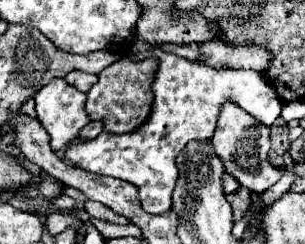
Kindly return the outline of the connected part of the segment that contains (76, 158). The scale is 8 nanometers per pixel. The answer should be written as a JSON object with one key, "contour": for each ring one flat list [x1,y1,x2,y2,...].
{"contour":[[154,47,150,53,158,59,158,69,152,81,154,105,146,123,132,133,116,135,103,131,95,139,70,143,64,157,84,171,118,177,138,185,144,211,158,215,170,209,170,195,178,181,176,155,186,147,188,141,213,137,218,109,224,101,230,99,238,103,264,125,272,125,280,117,283,103,276,99,278,95,274,95,274,89,258,71,216,69,206,63,188,61,168,53,162,47]]}

